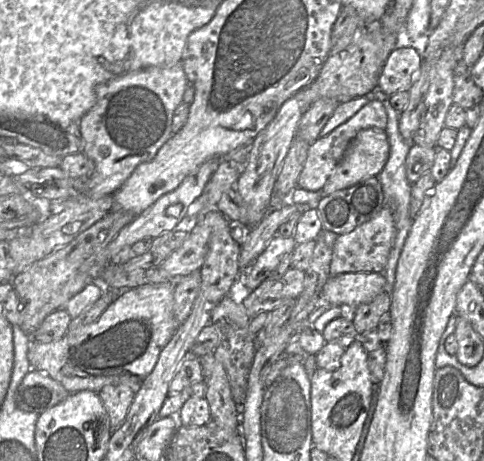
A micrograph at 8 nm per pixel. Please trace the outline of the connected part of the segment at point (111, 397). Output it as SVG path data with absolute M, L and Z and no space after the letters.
M127 384L106 385L99 396L108 412L112 431L125 421L136 392Z

